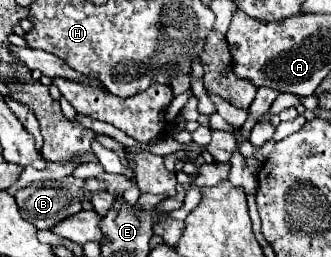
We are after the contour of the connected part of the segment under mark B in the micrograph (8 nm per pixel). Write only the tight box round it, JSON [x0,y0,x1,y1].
[16,175,84,229]

